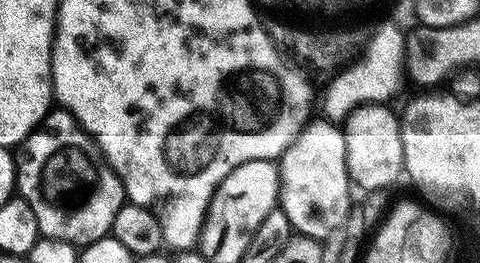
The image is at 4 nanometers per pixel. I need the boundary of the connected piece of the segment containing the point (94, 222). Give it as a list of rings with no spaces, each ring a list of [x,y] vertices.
[[[53,109],[35,131],[20,144],[16,155],[16,190],[38,217],[45,239],[83,245],[105,238],[114,225],[118,209],[126,202],[124,186],[112,172],[76,118],[69,111]]]

